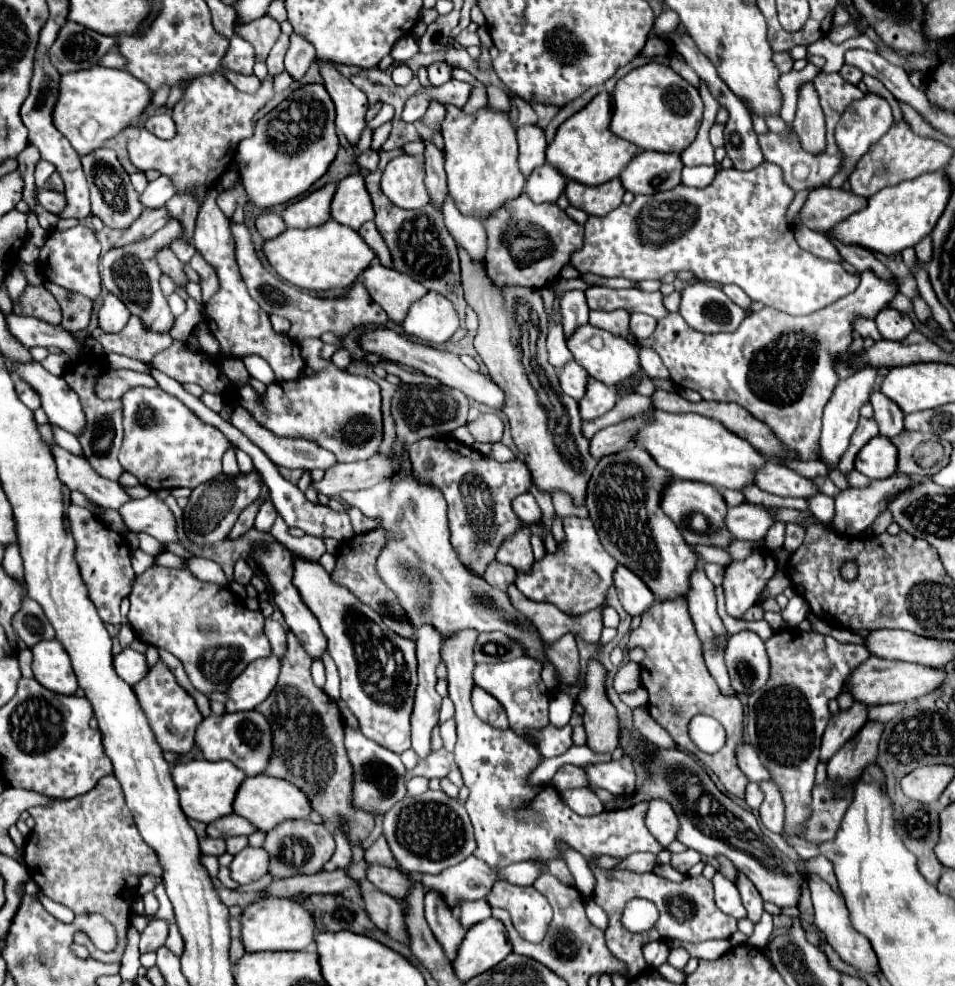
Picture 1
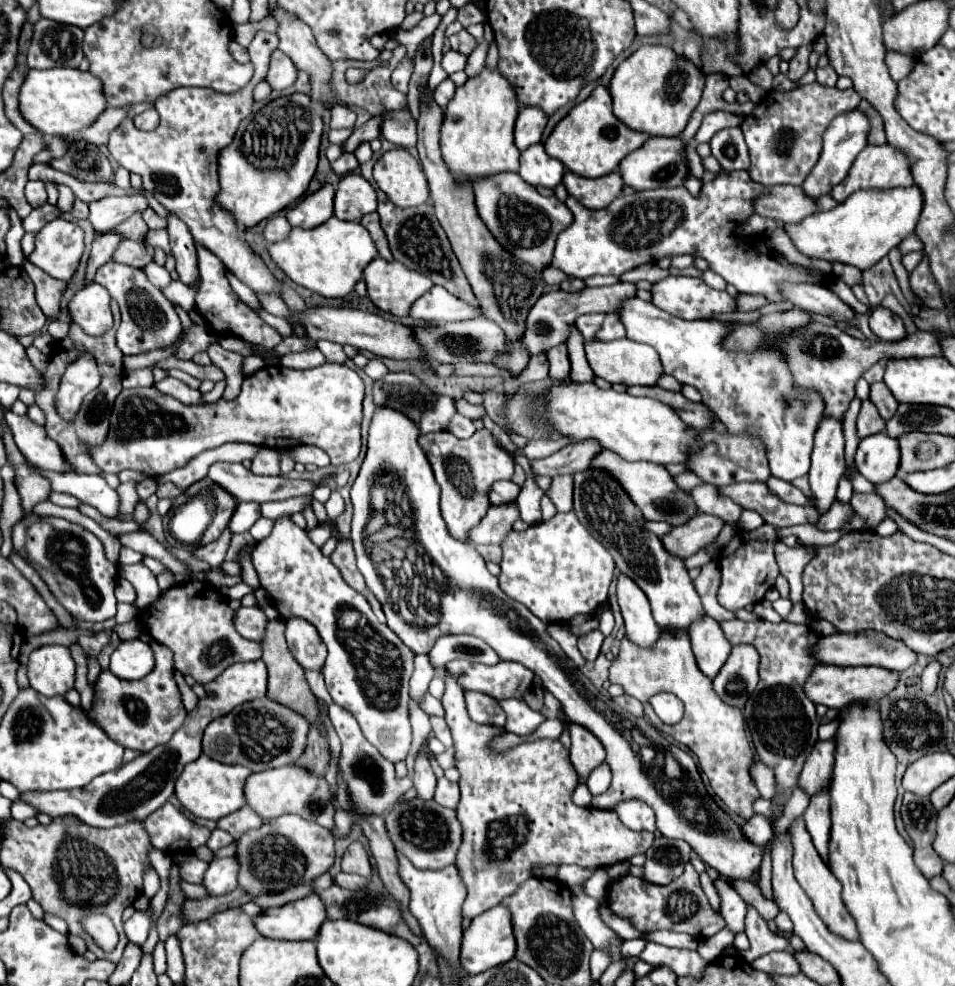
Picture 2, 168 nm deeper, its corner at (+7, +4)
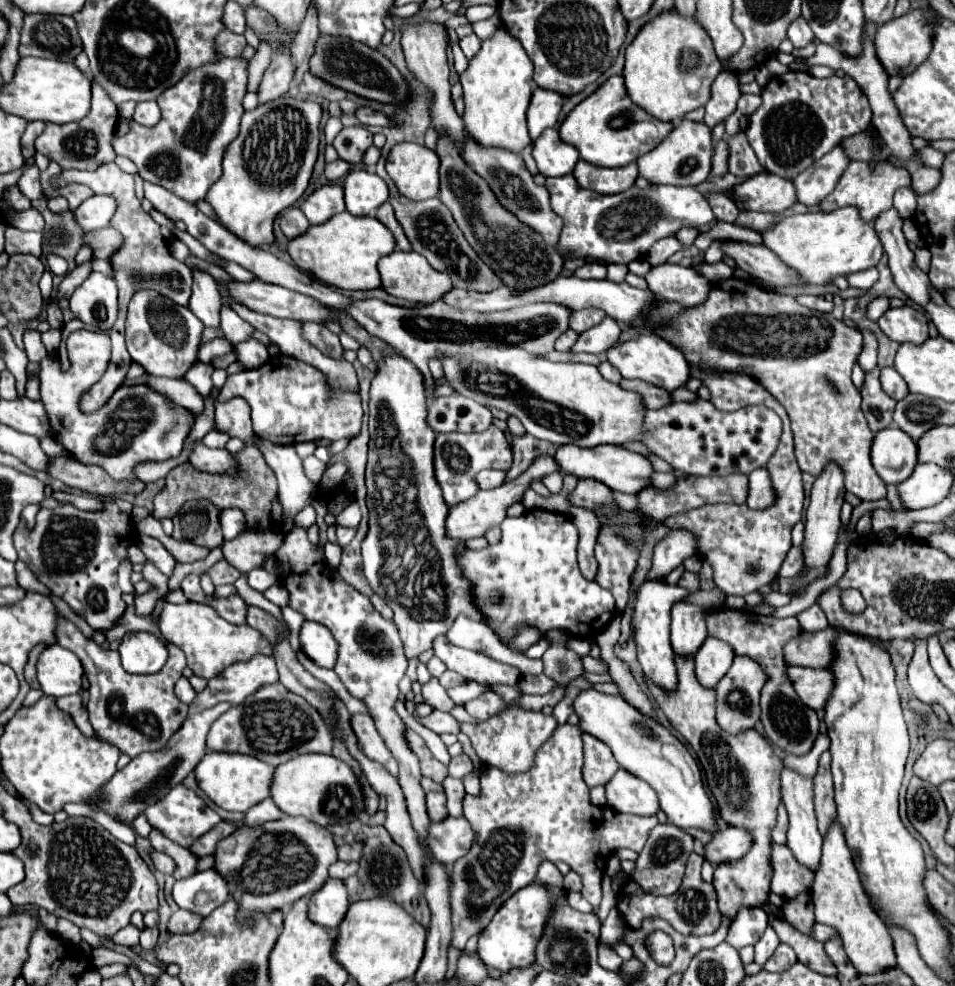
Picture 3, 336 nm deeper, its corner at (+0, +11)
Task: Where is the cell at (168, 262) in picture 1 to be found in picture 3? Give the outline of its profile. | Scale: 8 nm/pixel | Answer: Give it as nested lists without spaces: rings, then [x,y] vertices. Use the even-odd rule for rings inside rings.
[[[102,228],[96,232],[88,232],[86,234],[86,244],[90,244],[94,248],[94,256],[108,260],[108,256],[112,256],[118,250],[118,244],[122,244],[122,236],[118,236],[118,232],[114,232],[114,228]]]

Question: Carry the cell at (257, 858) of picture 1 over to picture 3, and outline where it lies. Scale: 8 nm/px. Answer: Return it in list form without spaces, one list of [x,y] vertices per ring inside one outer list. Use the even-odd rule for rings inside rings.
[[[210,868],[186,880],[178,880],[174,884],[172,896],[180,908],[208,916],[214,908],[226,902],[228,884],[222,874],[218,874],[218,870]]]

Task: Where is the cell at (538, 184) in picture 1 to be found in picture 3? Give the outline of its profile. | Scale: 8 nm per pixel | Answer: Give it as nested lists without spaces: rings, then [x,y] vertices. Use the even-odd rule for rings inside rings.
[[[556,128],[544,130],[542,136],[534,140],[532,156],[538,164],[540,174],[544,176],[566,176],[574,170],[574,164],[580,160],[578,150],[574,150],[574,146],[570,144],[564,144]]]

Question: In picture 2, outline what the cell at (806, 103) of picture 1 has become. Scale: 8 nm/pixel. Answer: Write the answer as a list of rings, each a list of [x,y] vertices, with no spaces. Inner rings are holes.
[[[801,45],[801,47],[797,49],[795,57],[789,61],[789,73],[787,73],[789,79],[797,81],[799,77],[803,77],[803,75],[807,73],[807,69],[809,69],[809,65],[807,65],[809,53],[811,53],[811,47],[809,47],[809,45]]]

